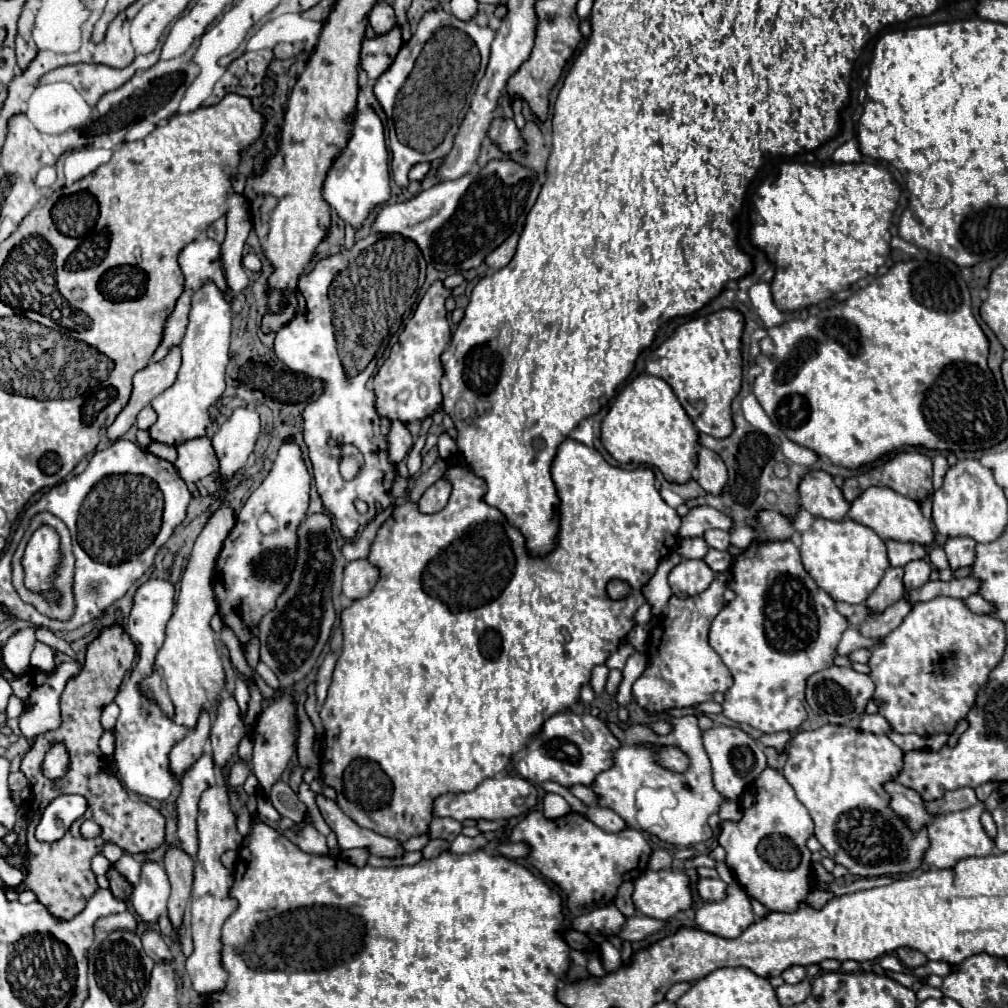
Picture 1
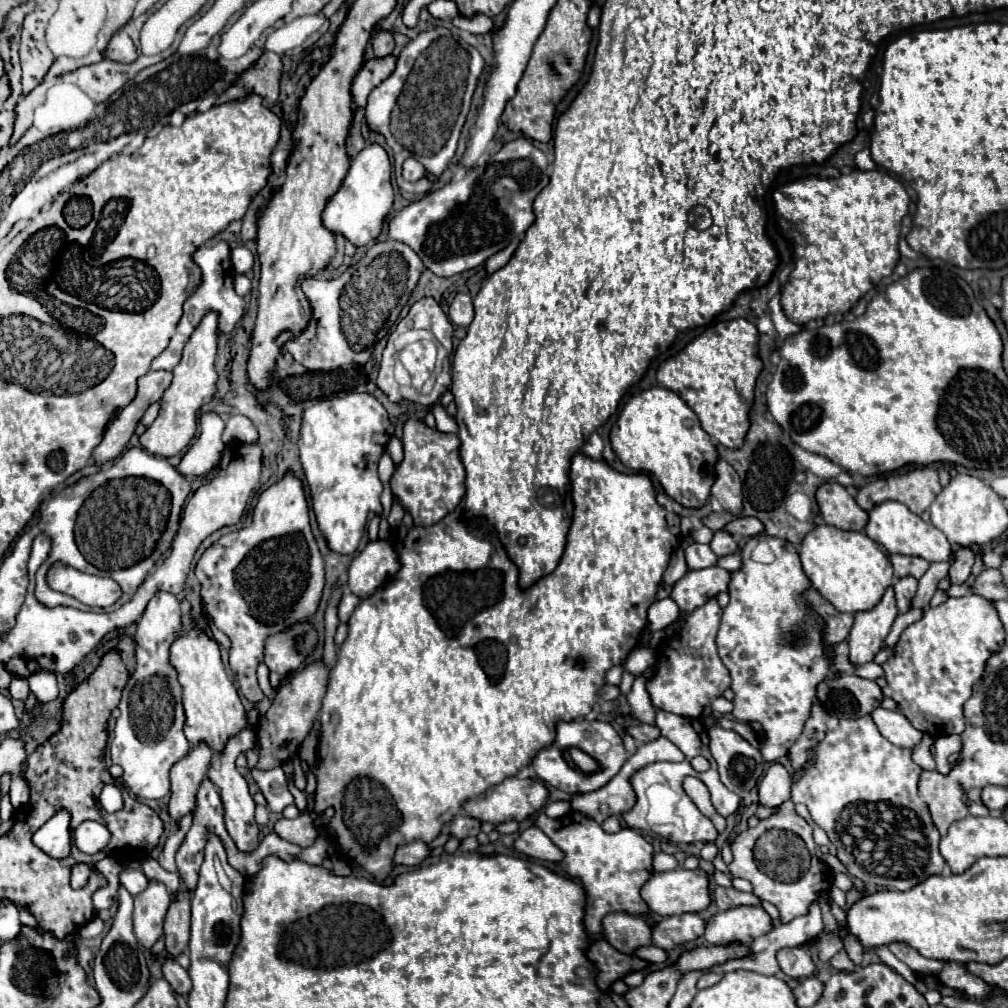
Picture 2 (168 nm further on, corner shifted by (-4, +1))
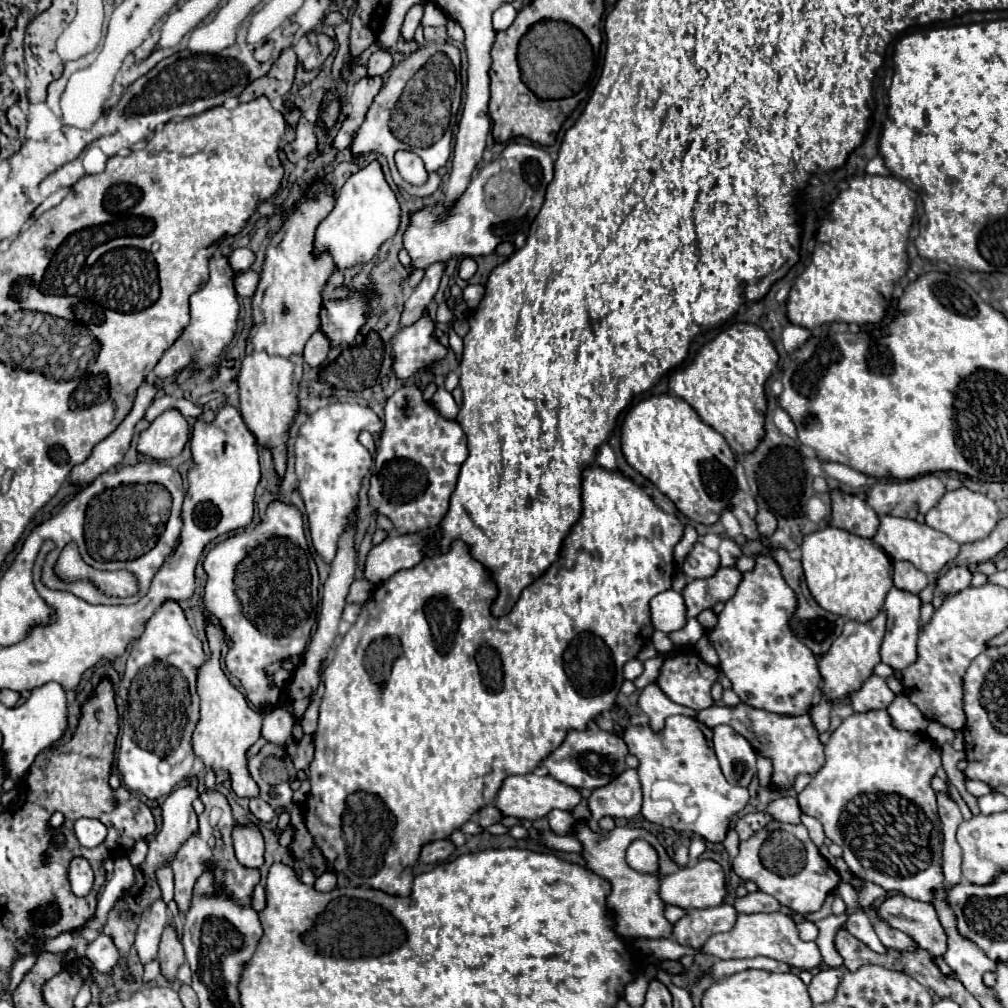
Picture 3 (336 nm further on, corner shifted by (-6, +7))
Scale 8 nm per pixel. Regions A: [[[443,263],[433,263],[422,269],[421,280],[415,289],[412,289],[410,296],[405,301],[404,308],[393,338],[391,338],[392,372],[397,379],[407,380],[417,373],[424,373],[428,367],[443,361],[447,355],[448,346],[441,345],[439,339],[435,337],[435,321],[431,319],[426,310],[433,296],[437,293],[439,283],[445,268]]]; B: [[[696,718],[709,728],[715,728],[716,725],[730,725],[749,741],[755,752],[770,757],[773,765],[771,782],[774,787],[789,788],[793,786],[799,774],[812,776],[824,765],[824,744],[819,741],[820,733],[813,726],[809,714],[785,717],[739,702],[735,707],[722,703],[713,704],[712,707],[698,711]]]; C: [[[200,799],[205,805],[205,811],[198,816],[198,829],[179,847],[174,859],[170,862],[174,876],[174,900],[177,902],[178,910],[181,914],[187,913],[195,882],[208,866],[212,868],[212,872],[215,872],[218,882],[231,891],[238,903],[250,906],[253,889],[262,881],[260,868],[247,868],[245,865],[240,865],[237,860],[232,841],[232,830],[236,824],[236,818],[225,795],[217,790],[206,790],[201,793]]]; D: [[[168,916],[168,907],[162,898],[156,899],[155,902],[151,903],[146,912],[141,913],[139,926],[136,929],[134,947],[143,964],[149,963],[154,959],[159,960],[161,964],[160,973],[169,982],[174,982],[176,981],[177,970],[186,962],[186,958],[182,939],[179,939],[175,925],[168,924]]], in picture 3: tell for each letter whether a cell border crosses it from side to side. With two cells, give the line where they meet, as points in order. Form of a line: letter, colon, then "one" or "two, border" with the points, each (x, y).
A: two, border (425, 309), (413, 323), (405, 326), (399, 325)
B: one
C: one
D: two, border (168, 924), (161, 933), (156, 958)

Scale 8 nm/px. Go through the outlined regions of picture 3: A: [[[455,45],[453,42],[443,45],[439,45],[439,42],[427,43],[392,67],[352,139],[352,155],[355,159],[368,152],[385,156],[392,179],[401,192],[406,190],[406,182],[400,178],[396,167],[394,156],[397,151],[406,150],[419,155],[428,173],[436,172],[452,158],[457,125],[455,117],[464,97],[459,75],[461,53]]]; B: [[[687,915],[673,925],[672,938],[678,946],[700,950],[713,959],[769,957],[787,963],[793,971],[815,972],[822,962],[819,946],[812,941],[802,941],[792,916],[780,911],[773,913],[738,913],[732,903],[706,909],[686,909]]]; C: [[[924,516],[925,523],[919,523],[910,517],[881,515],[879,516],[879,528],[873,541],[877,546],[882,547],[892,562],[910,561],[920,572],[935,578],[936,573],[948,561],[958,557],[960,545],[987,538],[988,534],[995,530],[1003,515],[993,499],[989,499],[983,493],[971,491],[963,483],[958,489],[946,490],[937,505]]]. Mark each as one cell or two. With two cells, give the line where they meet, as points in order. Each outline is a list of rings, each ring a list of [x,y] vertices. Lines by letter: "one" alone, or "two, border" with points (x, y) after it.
A: one
B: two, border (738, 913), (730, 929), (715, 932), (699, 949)
C: two, border (925, 523), (936, 530), (944, 532), (960, 544)

